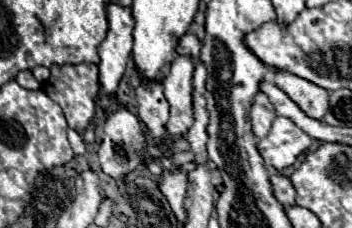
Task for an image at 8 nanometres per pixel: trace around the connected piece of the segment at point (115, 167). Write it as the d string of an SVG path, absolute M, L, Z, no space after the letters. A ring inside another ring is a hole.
M119 108L105 122L105 136L99 146L99 164L111 178L121 178L143 164L143 148L147 146L143 126L127 108Z

